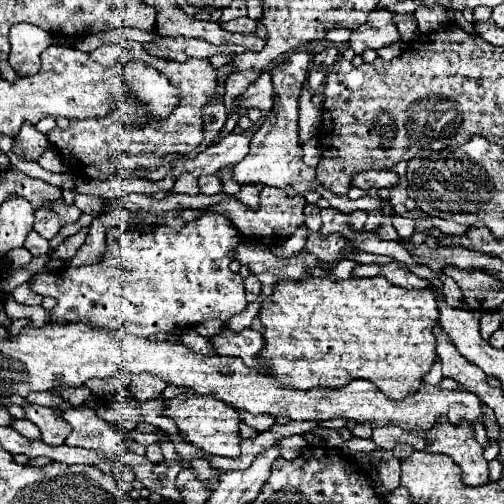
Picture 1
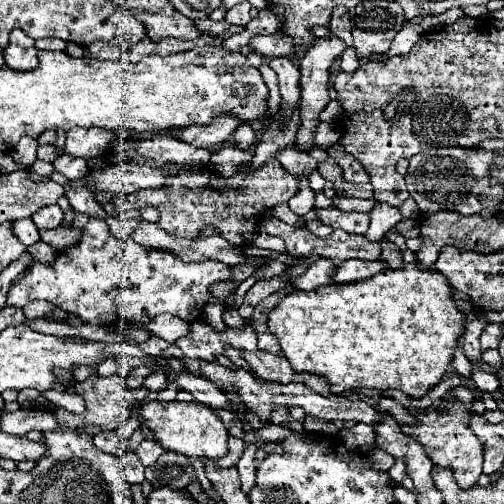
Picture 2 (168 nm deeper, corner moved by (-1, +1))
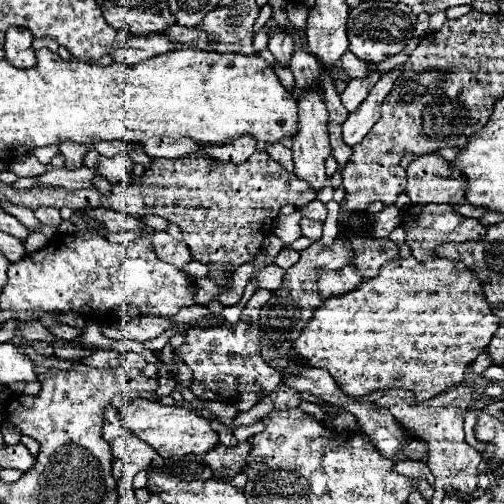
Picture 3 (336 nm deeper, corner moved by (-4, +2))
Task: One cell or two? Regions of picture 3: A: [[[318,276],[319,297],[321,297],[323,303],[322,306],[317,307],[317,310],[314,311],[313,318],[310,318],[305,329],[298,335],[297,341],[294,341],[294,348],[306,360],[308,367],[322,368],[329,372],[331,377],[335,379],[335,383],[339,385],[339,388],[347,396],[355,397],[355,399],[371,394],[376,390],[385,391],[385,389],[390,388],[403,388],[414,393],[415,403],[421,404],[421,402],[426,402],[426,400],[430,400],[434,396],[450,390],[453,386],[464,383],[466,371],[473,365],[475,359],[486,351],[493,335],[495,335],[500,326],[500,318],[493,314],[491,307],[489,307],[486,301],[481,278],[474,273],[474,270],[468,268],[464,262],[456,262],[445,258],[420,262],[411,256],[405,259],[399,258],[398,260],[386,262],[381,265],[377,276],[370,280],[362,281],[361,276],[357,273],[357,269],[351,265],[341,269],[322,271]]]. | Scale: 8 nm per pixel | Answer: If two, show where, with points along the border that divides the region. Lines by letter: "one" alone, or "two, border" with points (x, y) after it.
A: two, border (362, 281), (355, 289), (341, 295), (328, 297), (323, 302)

